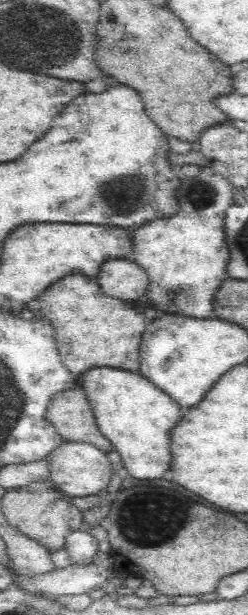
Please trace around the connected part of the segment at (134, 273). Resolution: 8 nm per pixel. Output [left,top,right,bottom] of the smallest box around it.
[96,258,150,304]

